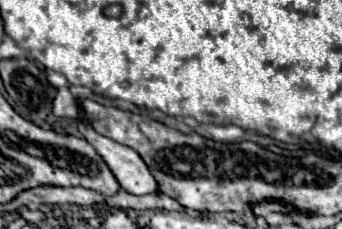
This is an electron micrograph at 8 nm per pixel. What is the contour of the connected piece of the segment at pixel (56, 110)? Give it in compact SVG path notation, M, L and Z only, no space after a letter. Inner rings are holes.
M57 87L57 95L53 99L53 115L67 117L67 119L77 119L79 117L79 103L69 93L67 87Z

